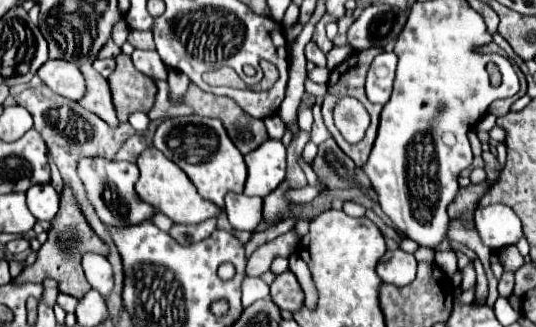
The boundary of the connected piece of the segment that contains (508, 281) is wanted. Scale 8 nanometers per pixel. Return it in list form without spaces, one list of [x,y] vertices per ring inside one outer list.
[[[504,272],[502,278],[500,278],[500,284],[498,284],[500,296],[508,298],[512,294],[512,288],[514,288],[514,274],[512,272]]]

